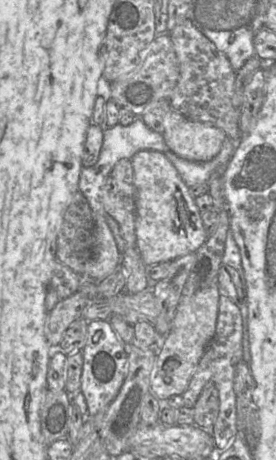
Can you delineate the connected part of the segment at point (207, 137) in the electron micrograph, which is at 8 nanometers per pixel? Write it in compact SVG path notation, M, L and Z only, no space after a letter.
M173 109L165 115L163 124L162 136L169 151L188 161L213 159L227 139L220 128L191 120Z

